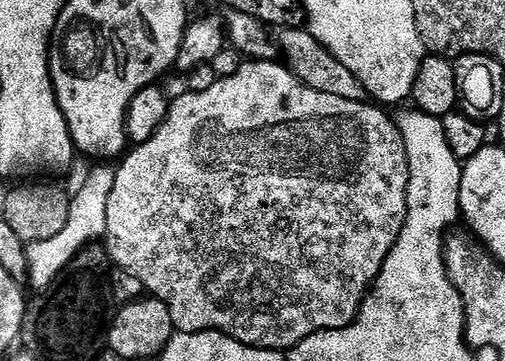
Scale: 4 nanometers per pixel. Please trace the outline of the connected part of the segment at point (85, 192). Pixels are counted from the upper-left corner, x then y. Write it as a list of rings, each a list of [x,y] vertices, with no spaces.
[[[96,163],[91,166],[86,187],[71,198],[69,219],[54,239],[46,242],[34,242],[28,245],[28,280],[33,290],[50,287],[56,275],[71,263],[86,246],[99,242],[108,232],[106,227],[106,203],[110,203],[110,191],[114,191],[116,169],[108,163]]]

